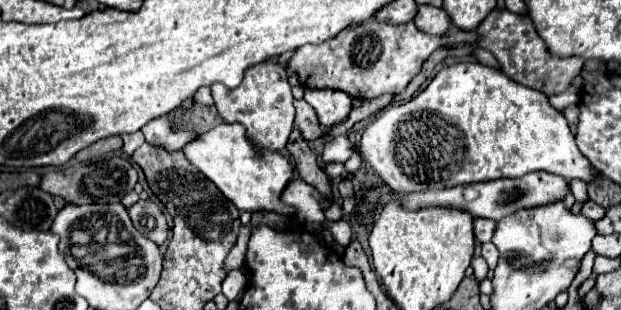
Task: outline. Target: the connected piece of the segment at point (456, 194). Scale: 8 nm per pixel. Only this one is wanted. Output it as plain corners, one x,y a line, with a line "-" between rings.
535,171
535,173
527,173
525,177
519,177
519,179
495,179
495,181
485,181
485,183
471,183
471,185
455,185
455,187
447,187
447,189
433,189
433,191
425,191
425,193
409,193
409,195
403,195
401,201
403,201
403,205
407,209
443,205
443,207
465,209
475,217
485,217
485,219
499,221
505,215
511,215
511,213
515,213
519,209
559,201
567,193
569,193
569,183
563,177
557,177
557,175
545,173
545,171

